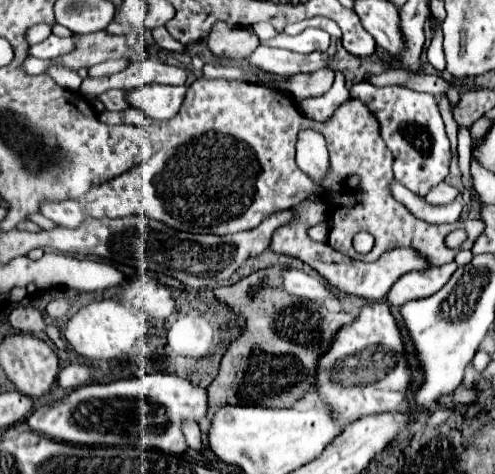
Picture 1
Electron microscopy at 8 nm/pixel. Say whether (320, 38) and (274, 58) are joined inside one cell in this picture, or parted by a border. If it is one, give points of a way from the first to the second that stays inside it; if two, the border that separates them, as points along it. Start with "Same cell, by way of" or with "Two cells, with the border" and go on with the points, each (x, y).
Two cells, with the border (261, 43), (265, 44), (266, 46), (286, 49), (289, 51), (294, 51), (302, 54), (314, 53), (317, 51), (327, 52)

